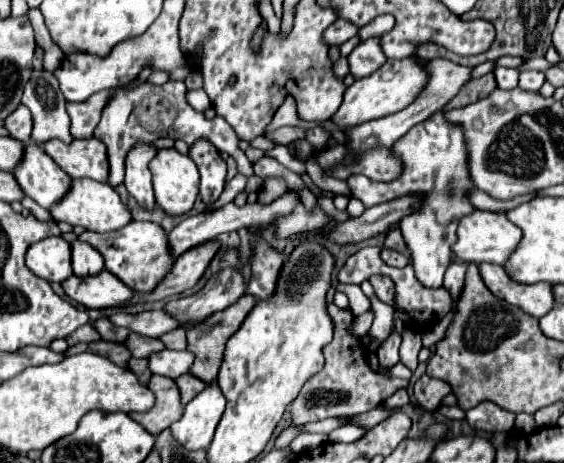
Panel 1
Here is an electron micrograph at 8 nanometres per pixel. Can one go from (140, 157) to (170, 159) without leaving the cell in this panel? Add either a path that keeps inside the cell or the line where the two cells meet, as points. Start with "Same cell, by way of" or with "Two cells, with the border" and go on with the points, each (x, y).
Two cells, with the border (156, 206), (154, 191), (152, 191), (152, 174), (148, 165), (157, 155), (158, 150)

